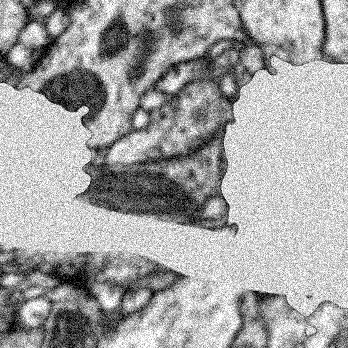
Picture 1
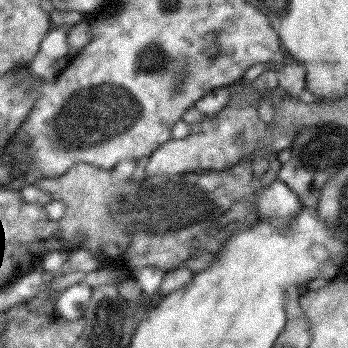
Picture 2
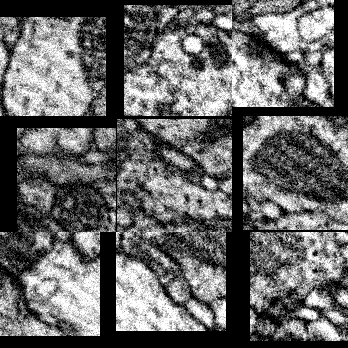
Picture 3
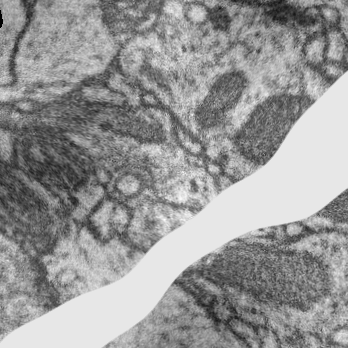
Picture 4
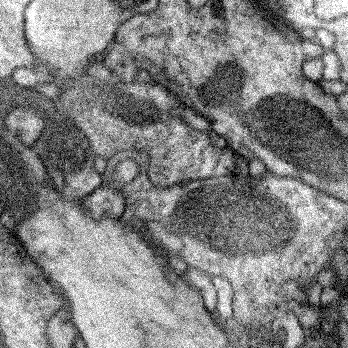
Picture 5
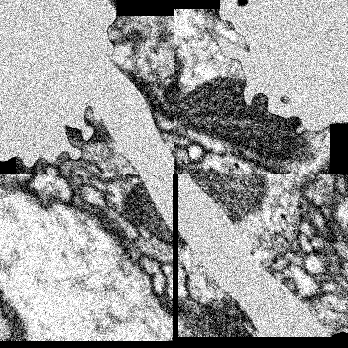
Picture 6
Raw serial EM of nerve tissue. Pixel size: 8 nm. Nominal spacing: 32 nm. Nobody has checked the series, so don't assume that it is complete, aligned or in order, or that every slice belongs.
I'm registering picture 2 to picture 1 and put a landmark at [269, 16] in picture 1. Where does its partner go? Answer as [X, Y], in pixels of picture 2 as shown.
[311, 32]

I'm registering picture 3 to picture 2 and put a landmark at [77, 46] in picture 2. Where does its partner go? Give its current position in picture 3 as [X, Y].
[292, 88]

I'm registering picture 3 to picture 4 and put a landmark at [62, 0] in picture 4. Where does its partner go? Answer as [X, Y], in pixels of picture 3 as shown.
[44, 40]

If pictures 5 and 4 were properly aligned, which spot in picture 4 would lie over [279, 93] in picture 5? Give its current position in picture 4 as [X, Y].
[274, 96]

